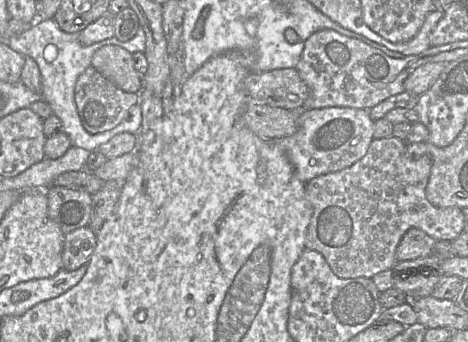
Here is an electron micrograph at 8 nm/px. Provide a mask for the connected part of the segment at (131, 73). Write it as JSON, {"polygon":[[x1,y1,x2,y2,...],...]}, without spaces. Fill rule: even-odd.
{"polygon":[[118,45,98,49,92,58,93,67,126,92,141,93,143,76,134,65,133,54]]}

